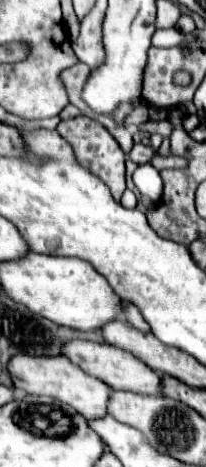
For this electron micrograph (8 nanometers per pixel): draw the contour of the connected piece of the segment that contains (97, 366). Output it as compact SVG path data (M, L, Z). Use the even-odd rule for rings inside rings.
M71 339L61 347L61 353L75 363L77 367L81 367L85 373L101 379L103 383L111 385L113 389L123 389L123 391L133 391L133 393L143 393L143 395L155 395L159 397L159 385L161 379L159 375L149 369L143 361L137 361L137 357L133 357L131 353L117 349L113 345L107 343L97 343L97 341L83 341L83 339Z

